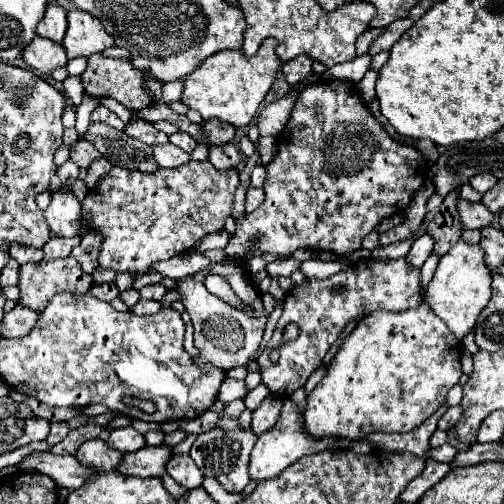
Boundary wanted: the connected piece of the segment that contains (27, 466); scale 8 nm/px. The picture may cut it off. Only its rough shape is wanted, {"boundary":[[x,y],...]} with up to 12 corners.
{"boundary":[[27,456],[21,470],[41,472],[61,488],[83,486],[97,470],[75,456]]}

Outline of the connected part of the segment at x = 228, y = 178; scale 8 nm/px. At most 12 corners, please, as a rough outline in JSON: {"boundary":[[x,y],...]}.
{"boundary":[[113,166],[81,202],[99,268],[149,274],[223,230],[239,172]]}

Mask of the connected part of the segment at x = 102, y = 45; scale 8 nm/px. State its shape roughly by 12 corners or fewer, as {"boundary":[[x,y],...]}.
{"boundary":[[67,12],[67,58],[113,46],[113,38],[89,12]]}

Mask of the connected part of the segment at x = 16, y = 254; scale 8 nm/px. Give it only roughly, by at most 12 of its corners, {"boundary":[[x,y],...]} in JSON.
{"boundary":[[13,244],[9,254],[19,262],[41,262],[43,252]]}

